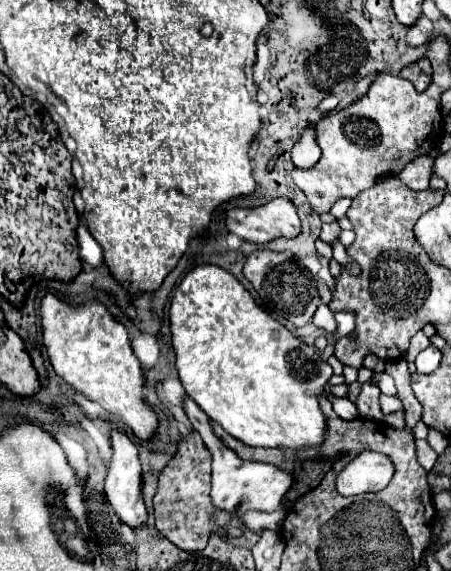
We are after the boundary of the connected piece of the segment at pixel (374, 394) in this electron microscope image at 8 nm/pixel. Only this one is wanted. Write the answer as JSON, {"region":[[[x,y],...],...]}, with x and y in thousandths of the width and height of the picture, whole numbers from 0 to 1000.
{"region":[[[809,669],[805,680],[800,680],[800,690],[792,697],[792,718],[805,732],[818,732],[818,736],[849,736],[849,722],[845,722],[845,708],[840,708],[840,694],[845,694],[845,683],[831,669]]]}

